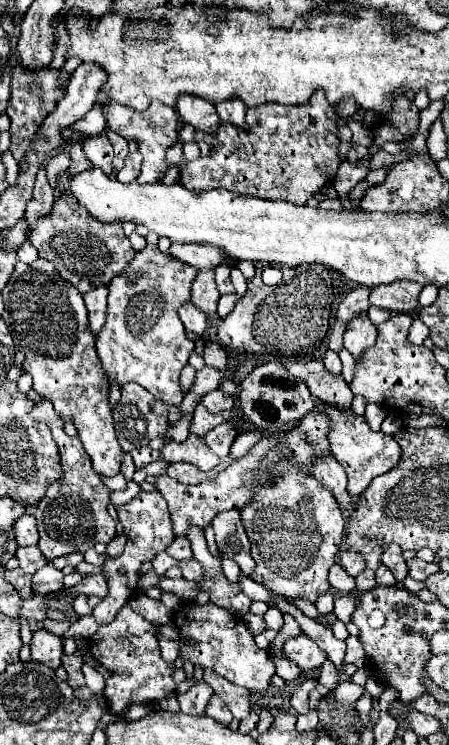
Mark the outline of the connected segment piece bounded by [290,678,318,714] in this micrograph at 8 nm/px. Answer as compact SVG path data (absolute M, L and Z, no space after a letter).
M310 678L310 680L306 680L294 694L292 694L292 698L290 698L290 704L292 704L292 708L298 712L298 714L308 714L310 712L310 706L308 706L308 702L310 702L310 692L316 688L316 680L314 678Z

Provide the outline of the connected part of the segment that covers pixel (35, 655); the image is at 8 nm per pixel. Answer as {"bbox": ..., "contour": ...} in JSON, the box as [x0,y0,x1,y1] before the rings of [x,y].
{"bbox":[32,630,62,668],"contour":[[[38,630],[32,636],[32,660],[42,662],[50,668],[58,668],[60,666],[60,658],[62,658],[62,636],[54,636],[48,630]]]}

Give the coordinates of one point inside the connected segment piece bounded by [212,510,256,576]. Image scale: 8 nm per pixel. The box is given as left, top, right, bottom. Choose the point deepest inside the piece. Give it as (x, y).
(231, 539)

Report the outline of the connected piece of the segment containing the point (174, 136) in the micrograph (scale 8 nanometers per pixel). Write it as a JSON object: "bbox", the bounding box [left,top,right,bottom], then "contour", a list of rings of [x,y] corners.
{"bbox":[106,102,180,184],"contour":[[[118,102],[106,104],[106,122],[108,128],[120,134],[126,142],[136,142],[138,152],[142,154],[142,172],[138,176],[138,184],[148,184],[148,182],[160,182],[164,172],[168,170],[166,164],[166,150],[178,140],[178,130],[180,130],[180,118],[174,108],[162,104],[162,102],[152,102],[148,110],[144,112],[134,112]]]}

